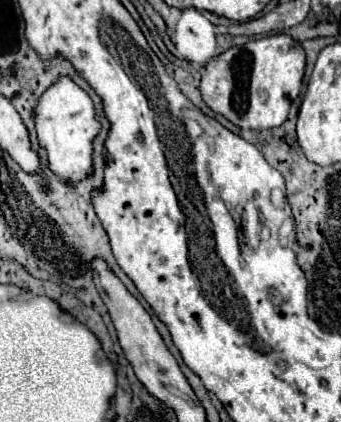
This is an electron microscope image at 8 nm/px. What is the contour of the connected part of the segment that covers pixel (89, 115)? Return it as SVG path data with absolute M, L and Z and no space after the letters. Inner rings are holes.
M59 76L33 106L39 146L47 152L51 172L67 184L77 184L93 174L93 140L101 130L91 96L69 76Z

